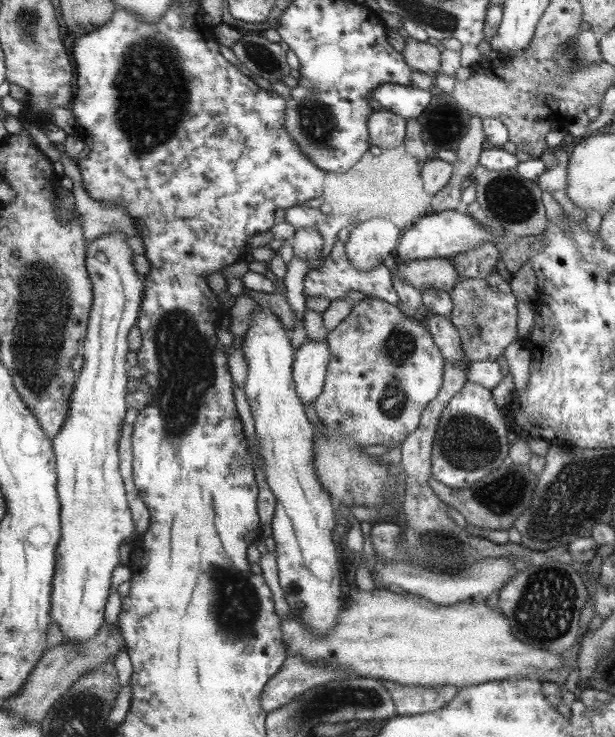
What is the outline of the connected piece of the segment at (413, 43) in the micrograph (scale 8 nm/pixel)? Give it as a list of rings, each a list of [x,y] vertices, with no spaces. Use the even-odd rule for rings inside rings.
[[[407,37],[402,52],[407,63],[418,72],[434,76],[440,73],[442,53],[438,51],[436,45],[431,45],[428,41],[424,42]]]

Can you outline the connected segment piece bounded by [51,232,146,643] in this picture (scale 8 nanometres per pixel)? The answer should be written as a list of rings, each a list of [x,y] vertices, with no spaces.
[[[108,233],[88,245],[86,258],[88,272],[94,285],[95,299],[84,341],[84,367],[79,383],[71,396],[71,408],[63,431],[55,440],[56,468],[59,469],[60,504],[63,504],[63,539],[59,544],[58,566],[51,594],[52,620],[60,626],[66,641],[81,643],[92,639],[102,630],[104,606],[110,594],[110,576],[118,564],[118,546],[125,540],[140,538],[135,529],[133,512],[126,502],[122,477],[118,470],[118,447],[122,422],[126,416],[126,354],[128,354],[128,330],[138,324],[146,295],[145,276],[140,276],[132,265],[133,253],[127,245],[128,237],[122,233]]]

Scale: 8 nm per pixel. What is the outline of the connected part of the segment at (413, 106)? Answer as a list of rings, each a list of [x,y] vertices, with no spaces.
[[[392,83],[379,84],[374,94],[372,99],[406,120],[418,117],[430,105],[435,95],[430,90],[420,89],[414,85],[404,86]]]

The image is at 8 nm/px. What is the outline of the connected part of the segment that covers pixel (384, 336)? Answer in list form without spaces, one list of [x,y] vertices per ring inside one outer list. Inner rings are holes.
[[[365,298],[362,301],[352,300],[352,310],[347,318],[332,332],[329,332],[326,339],[332,359],[324,375],[325,383],[322,394],[313,402],[314,410],[322,423],[330,429],[340,433],[340,435],[351,437],[359,446],[386,446],[386,448],[396,448],[399,444],[407,439],[412,433],[418,429],[420,422],[420,414],[426,408],[426,404],[431,403],[436,398],[443,386],[443,376],[446,370],[446,358],[440,352],[439,345],[435,343],[435,339],[431,336],[430,330],[423,321],[414,320],[408,316],[404,316],[402,310],[396,305],[389,304],[388,301]]]

